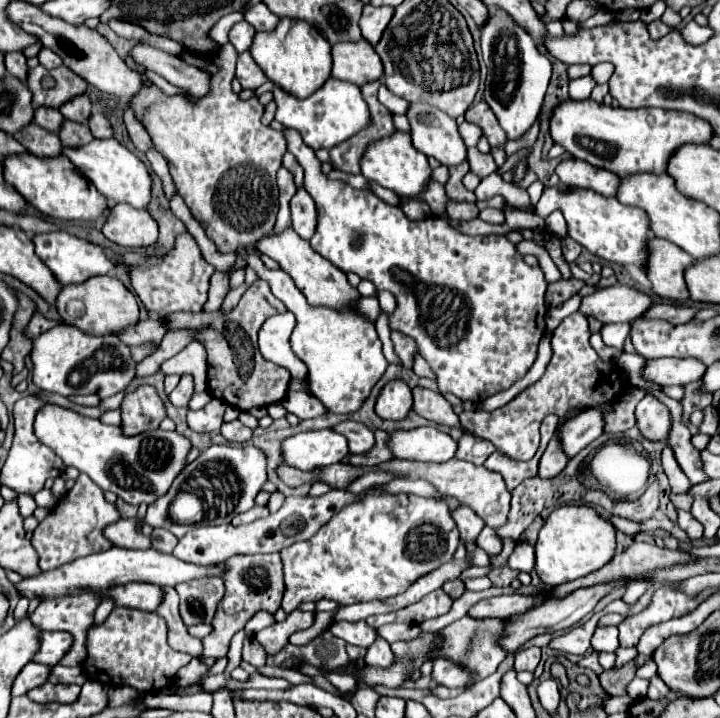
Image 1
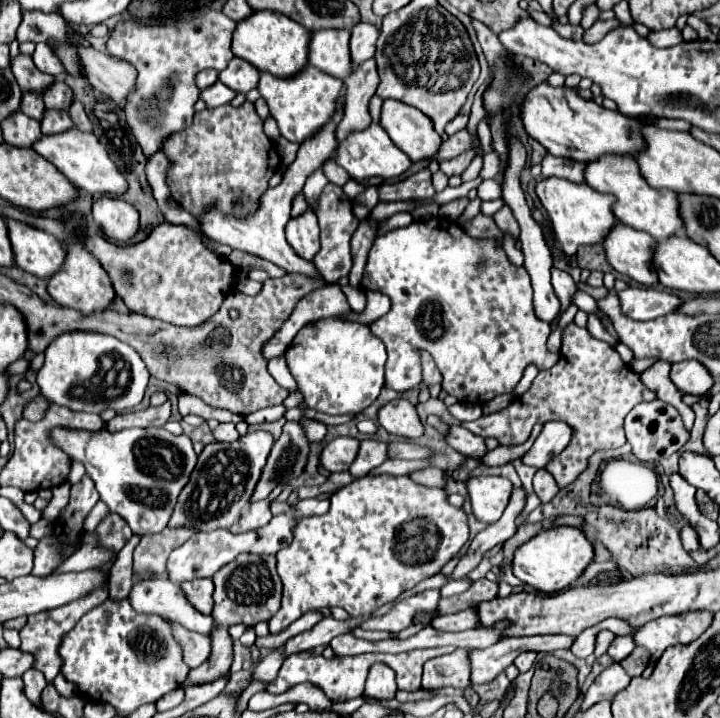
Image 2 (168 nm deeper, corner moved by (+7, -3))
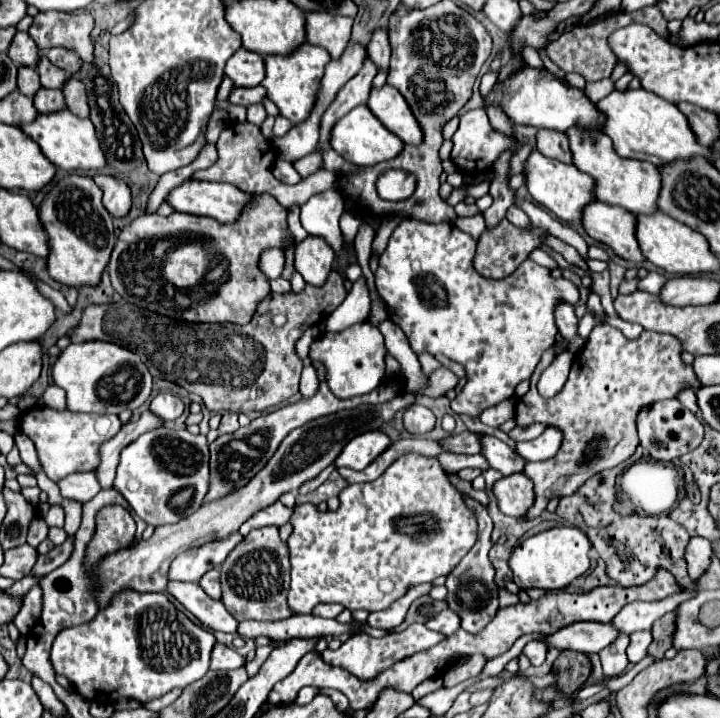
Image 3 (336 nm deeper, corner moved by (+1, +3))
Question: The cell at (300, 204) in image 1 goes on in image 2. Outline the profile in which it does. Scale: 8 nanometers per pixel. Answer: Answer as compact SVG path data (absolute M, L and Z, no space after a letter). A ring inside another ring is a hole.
M305 211L287 223L287 241L299 257L313 261L319 251L319 225L313 211Z

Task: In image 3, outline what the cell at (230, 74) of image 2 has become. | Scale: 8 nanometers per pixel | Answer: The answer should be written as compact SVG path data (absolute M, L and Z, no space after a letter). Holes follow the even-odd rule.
M241 47L227 61L225 75L229 75L235 87L255 87L265 77L265 59Z

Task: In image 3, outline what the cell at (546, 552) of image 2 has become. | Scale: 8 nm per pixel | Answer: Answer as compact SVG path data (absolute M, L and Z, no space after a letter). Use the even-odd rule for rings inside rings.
M577 527L547 529L539 535L533 535L533 537L525 539L511 553L509 565L511 565L511 571L513 571L513 581L521 589L527 589L527 587L539 587L539 589L545 589L545 591L563 589L575 577L583 575L589 569L589 565L591 565L589 551L591 551L591 541L581 529L577 529Z

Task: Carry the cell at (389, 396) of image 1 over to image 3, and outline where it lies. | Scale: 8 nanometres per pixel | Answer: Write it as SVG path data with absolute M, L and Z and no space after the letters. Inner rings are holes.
M415 403L409 409L405 409L405 413L403 413L403 425L413 435L425 435L425 433L429 433L433 429L435 415L427 407Z

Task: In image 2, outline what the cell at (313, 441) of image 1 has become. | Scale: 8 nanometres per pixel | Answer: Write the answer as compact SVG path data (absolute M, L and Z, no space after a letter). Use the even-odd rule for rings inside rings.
M337 437L333 441L329 441L325 445L325 449L321 451L321 465L329 471L329 473L337 473L337 471L347 471L349 465L355 461L355 455L359 453L359 439L355 437Z

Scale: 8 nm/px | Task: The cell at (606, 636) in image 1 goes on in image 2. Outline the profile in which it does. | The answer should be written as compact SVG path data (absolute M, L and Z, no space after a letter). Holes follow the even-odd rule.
M625 635L625 637L615 637L615 641L611 643L611 647L609 647L607 653L619 663L619 661L623 661L625 657L629 657L629 655L633 653L633 649L635 649L633 637Z

